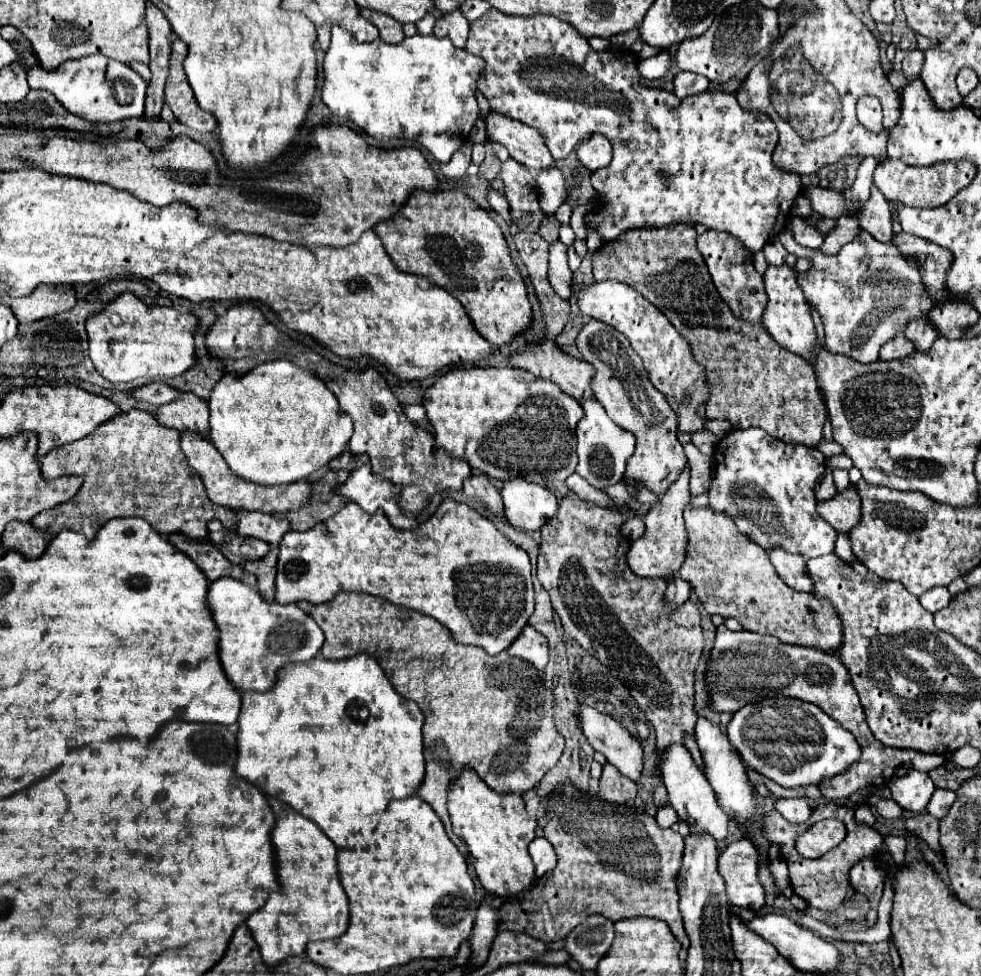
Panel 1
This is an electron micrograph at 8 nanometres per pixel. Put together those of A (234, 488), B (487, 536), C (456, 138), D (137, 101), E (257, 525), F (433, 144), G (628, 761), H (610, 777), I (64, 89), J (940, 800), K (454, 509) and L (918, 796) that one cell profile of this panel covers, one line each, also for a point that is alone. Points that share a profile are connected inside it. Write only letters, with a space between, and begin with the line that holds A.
A
B K
C F
D I
E
G
H
J
L

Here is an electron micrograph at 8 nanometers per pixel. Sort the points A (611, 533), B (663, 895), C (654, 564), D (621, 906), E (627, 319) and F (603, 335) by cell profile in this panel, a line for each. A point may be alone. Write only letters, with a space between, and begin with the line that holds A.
A
B D
C
E
F

